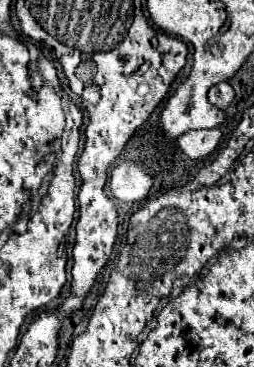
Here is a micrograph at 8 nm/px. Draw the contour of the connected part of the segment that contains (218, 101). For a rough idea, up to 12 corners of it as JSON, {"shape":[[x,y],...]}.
{"shape":[[219,82],[209,90],[209,102],[226,110],[235,92],[229,82]]}

